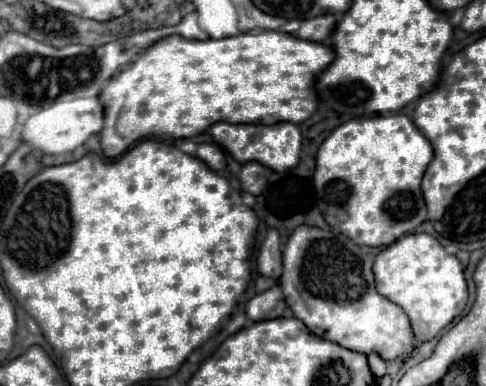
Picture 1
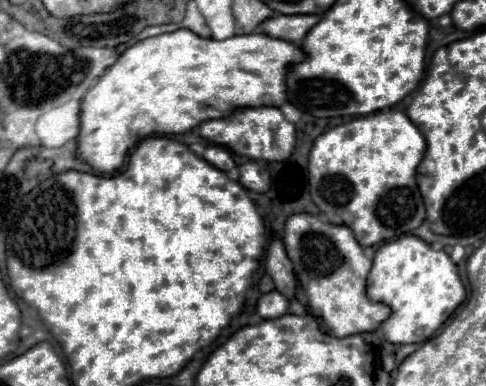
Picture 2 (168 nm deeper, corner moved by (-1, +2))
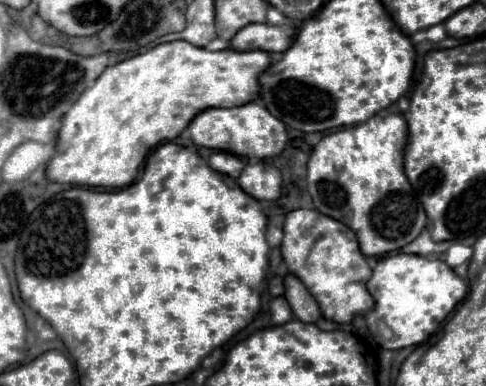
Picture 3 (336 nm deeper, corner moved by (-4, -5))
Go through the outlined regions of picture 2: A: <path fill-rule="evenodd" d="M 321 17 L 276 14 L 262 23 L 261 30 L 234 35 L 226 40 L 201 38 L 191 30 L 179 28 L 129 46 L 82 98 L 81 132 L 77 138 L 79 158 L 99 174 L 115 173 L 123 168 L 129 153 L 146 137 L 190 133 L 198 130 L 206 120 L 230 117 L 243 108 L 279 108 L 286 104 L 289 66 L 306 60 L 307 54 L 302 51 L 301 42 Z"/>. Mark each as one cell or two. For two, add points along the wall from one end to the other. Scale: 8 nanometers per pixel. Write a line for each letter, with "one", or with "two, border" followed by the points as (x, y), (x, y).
A: two, border (261, 30), (274, 37), (287, 39), (300, 45)

